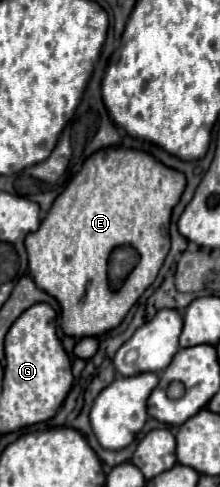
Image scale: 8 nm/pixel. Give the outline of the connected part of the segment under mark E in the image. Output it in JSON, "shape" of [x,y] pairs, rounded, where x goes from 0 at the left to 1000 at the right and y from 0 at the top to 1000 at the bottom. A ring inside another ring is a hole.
{"shape":[[[477,304],[477,312],[432,312],[414,324],[395,324],[377,333],[368,349],[323,366],[314,382],[241,415],[241,423],[232,423],[223,439],[205,444],[205,452],[186,456],[177,472],[168,476],[141,476],[114,489],[114,509],[123,509],[123,522],[132,522],[132,563],[141,563],[150,579],[168,583],[168,591],[186,591],[195,600],[214,600],[223,608],[241,608],[268,620],[268,628],[277,628],[277,678],[305,690],[332,690],[332,694],[450,690],[450,686],[468,686],[486,678],[532,674],[559,661],[559,653],[577,649],[577,641],[595,637],[595,628],[632,616],[632,608],[695,583],[695,575],[714,571],[714,559],[723,559],[723,550],[732,550],[732,542],[741,542],[741,534],[750,534],[750,526],[768,517],[768,452],[777,452],[786,423],[814,415],[814,407],[832,398],[832,386],[841,386],[841,361],[823,353],[741,341],[686,316],[659,316],[659,312],[632,312],[632,308],[595,308],[595,304]],[[550,501],[605,505],[632,517],[632,542],[614,546],[614,554],[586,563],[586,571],[550,587],[550,600],[495,600],[495,583],[486,583],[486,530],[495,530],[505,513],[532,509],[532,505],[550,505]]]}

